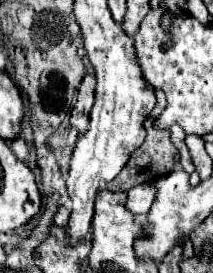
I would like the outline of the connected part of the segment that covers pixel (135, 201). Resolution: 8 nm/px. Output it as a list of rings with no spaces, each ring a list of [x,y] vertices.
[[[139,184],[129,190],[125,206],[129,206],[129,212],[133,212],[135,216],[145,216],[151,208],[153,198],[155,198],[155,188],[151,184]]]

